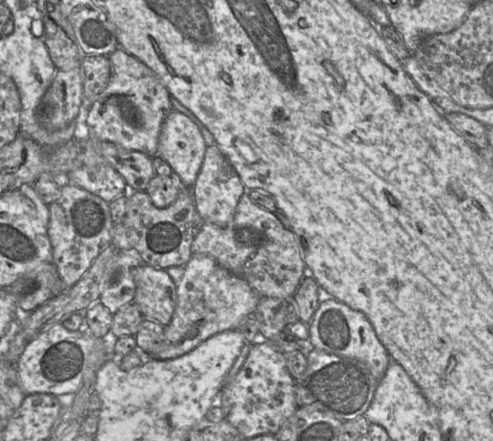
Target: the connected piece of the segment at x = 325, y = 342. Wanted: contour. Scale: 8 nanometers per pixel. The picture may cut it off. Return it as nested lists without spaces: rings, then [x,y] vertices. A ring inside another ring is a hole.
[[[331,297],[322,299],[309,323],[308,348],[315,348],[341,358],[359,361],[365,364],[371,374],[379,381],[383,378],[391,361],[367,316]]]

